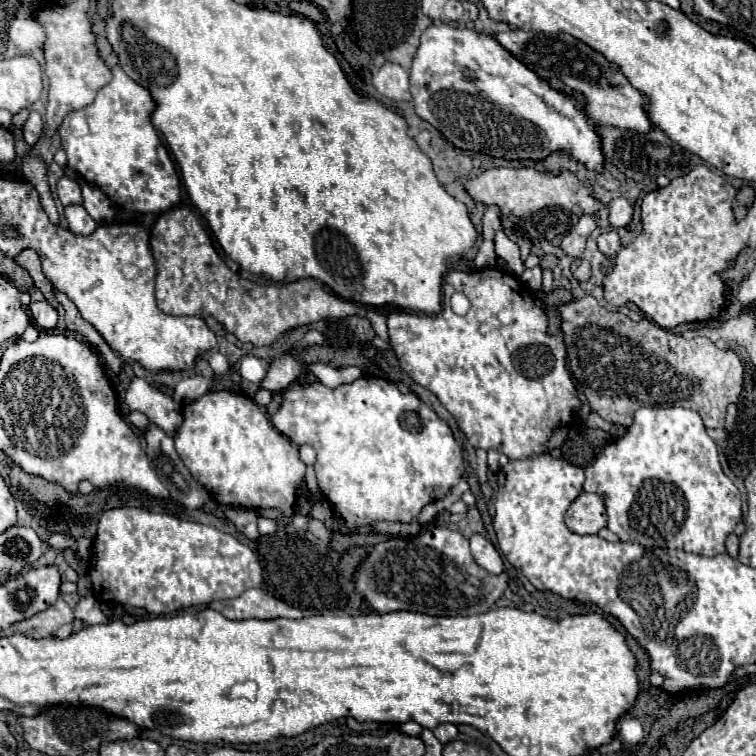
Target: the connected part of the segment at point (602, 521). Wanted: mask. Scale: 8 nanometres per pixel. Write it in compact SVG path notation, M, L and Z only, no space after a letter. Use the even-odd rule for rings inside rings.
M580 494L566 512L566 526L576 534L598 534L608 524L602 494Z

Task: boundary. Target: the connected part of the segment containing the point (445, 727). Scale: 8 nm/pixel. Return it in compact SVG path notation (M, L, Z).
M440 724L436 730L434 730L434 736L442 742L442 744L448 744L452 742L456 736L458 736L458 730L454 724Z

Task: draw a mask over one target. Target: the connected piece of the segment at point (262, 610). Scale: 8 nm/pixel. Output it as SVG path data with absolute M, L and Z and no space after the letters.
M260 588L246 590L242 596L232 598L232 600L212 602L210 608L224 614L228 620L248 620L248 618L274 620L274 618L302 618L304 616L300 608L288 606L284 600L278 600Z

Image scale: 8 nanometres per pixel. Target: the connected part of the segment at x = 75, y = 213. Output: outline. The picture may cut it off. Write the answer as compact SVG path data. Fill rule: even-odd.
M68 206L64 210L64 214L66 214L66 220L68 220L72 234L90 236L98 226L98 222L92 216L88 216L88 212L82 206Z

